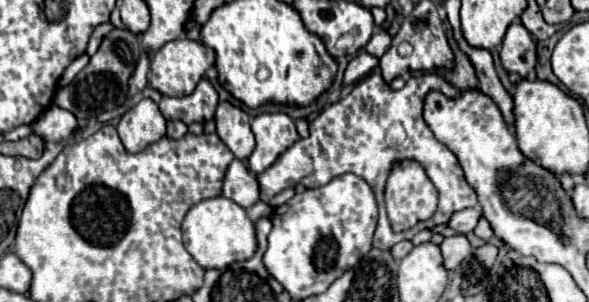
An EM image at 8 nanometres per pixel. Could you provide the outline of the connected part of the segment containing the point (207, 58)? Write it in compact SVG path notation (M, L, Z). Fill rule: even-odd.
M177 38L173 42L167 42L163 48L157 50L157 54L153 54L149 68L149 86L159 90L163 96L187 96L213 66L215 52L209 46L189 38Z

